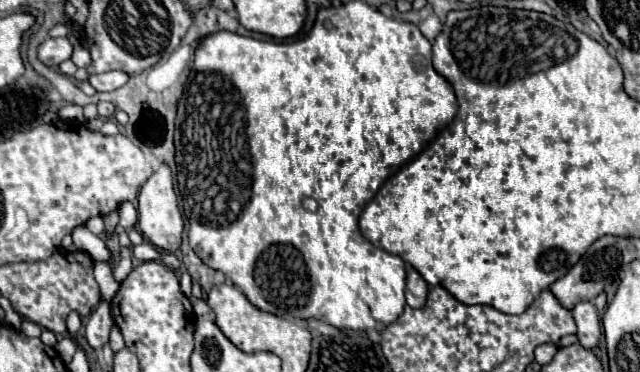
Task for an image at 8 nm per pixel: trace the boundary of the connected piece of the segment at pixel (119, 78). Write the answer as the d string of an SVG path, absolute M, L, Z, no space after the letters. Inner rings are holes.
M108 71L108 73L100 73L100 75L90 75L90 85L96 91L114 91L118 87L122 87L130 77L122 71Z

